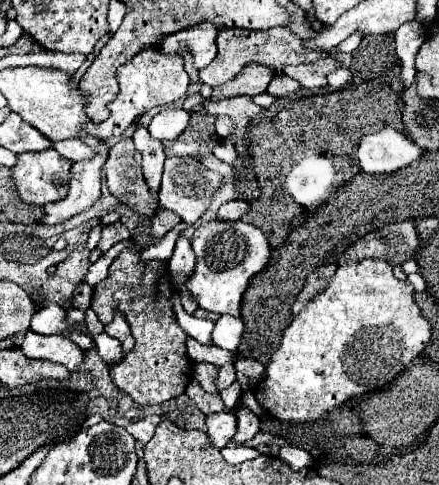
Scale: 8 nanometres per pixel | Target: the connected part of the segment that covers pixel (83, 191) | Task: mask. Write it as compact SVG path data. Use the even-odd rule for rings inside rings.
M101 141L97 145L97 155L91 161L79 161L73 163L73 179L69 187L69 195L63 201L51 203L51 209L43 205L45 215L41 217L39 223L43 225L57 225L73 215L89 209L95 205L95 201L101 197L101 181L99 181L99 171L107 155L107 143Z

